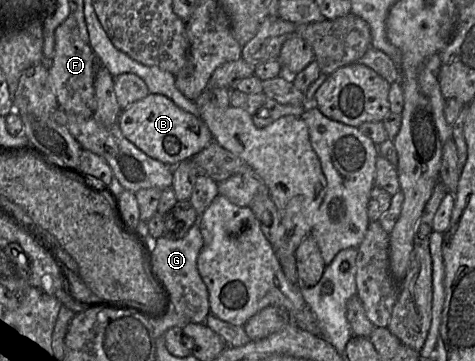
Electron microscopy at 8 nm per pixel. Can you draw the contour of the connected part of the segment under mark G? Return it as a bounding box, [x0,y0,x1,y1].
[150,223,210,323]

